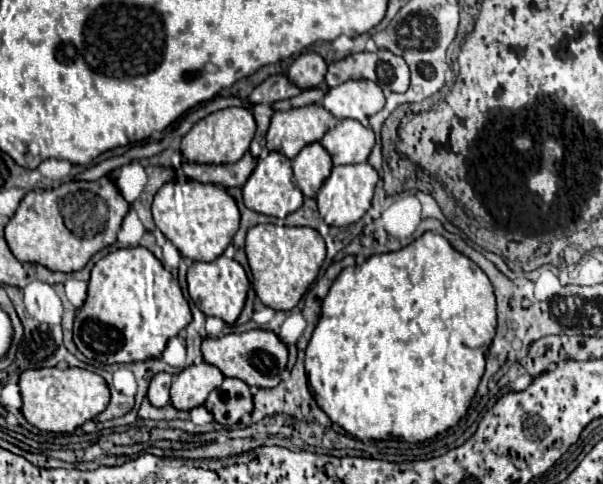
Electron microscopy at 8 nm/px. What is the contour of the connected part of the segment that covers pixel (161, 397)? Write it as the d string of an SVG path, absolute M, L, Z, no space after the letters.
M160 372L152 378L150 388L148 388L148 400L154 406L162 408L170 404L170 382L172 382L172 376L168 372Z

